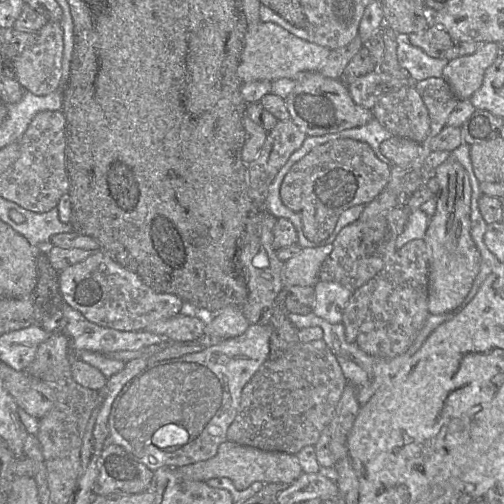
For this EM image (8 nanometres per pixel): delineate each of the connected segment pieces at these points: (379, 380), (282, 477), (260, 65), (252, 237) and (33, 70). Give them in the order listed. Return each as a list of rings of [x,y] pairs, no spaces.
[[[449,311],[447,313],[439,315],[432,315],[429,313],[422,329],[418,333],[414,342],[404,353],[392,358],[380,358],[371,356],[362,351],[355,342],[348,342],[345,338],[345,329],[342,323],[331,324],[326,320],[316,316],[312,312],[306,315],[287,313],[287,317],[298,330],[307,327],[319,327],[322,329],[322,340],[335,356],[346,382],[351,384],[355,388],[357,393],[357,400],[359,402],[359,405],[362,406],[368,402],[371,396],[384,382],[387,382],[392,376],[394,376],[398,372],[400,367],[420,349],[428,336],[440,324],[452,319],[458,312],[459,311]]]
[[[231,441],[222,443],[217,454],[204,461],[175,468],[174,471],[183,479],[206,482],[212,478],[229,478],[237,490],[244,490],[253,482],[293,483],[301,474],[302,469],[294,455],[284,452],[263,451],[254,447],[239,445]]]
[[[261,22],[251,26],[246,33],[245,47],[238,67],[238,76],[242,83],[289,78],[300,72],[319,71],[327,60],[328,48],[302,40],[273,22]]]
[[[255,209],[248,217],[244,234],[241,237],[239,264],[248,289],[248,297],[242,312],[250,325],[270,323],[275,309],[275,300],[283,288],[284,262],[277,256],[273,246],[274,226],[278,218],[264,209]]]
[[[49,20],[37,32],[34,44],[12,60],[14,77],[26,91],[36,96],[45,96],[59,90],[63,50],[63,30],[60,22]]]

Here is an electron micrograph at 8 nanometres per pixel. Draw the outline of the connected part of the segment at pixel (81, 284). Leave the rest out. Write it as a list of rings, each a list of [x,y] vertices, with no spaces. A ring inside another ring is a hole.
[[[102,250],[92,251],[83,261],[73,264],[58,274],[58,283],[64,302],[78,310],[87,320],[99,326],[119,331],[143,331],[153,322],[169,319],[179,313],[193,315],[195,310],[186,307],[174,294],[156,293],[133,272],[125,269]]]

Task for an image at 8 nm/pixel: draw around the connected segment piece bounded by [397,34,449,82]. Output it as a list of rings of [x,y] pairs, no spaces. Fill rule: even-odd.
[[[398,34],[397,37],[397,61],[400,67],[409,72],[413,82],[442,77],[443,68],[449,62],[445,58],[430,57],[421,48],[411,45],[405,34]]]

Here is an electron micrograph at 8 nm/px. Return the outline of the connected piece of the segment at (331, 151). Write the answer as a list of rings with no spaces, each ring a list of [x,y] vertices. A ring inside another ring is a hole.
[[[338,138],[316,146],[291,167],[282,182],[280,197],[286,207],[301,215],[305,237],[310,241],[320,242],[331,235],[343,211],[371,202],[385,188],[389,178],[390,168],[376,157],[367,143]]]

